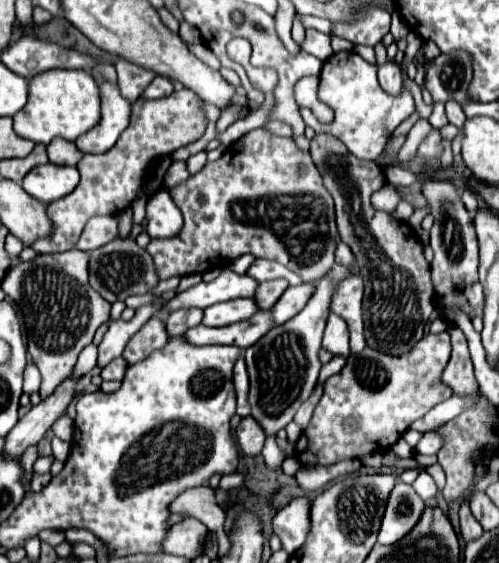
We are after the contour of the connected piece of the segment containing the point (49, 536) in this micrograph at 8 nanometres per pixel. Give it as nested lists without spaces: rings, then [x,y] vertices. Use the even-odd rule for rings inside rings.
[[[43,530],[38,534],[41,541],[45,541],[52,547],[56,547],[65,541],[65,534],[63,531]]]

